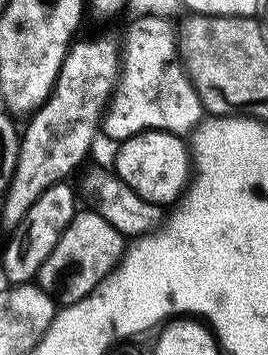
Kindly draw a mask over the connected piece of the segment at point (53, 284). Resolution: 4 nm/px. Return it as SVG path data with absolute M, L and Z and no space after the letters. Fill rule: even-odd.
M97 211L77 212L72 222L62 231L62 239L54 243L54 251L46 255L46 263L42 263L40 272L34 281L47 291L61 306L73 305L82 300L111 275L113 269L120 264L126 252L126 237L103 218Z

